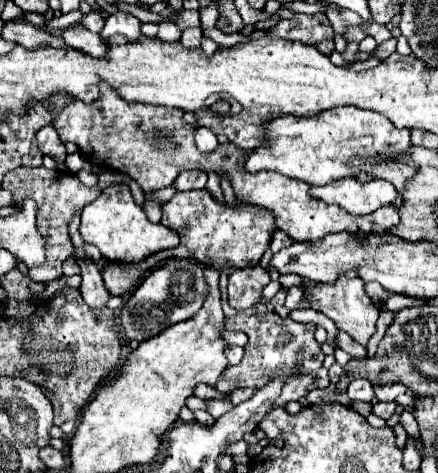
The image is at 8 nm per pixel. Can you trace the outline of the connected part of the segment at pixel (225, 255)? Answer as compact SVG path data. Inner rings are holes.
M207 190L177 192L165 206L161 224L175 230L181 238L177 258L195 258L213 268L249 268L257 266L263 252L269 248L269 238L275 232L273 214L257 206L221 206Z

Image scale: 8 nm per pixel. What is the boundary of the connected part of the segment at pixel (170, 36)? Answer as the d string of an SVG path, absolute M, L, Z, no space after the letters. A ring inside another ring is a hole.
M165 20L159 24L159 34L157 34L163 42L177 42L181 38L181 28L171 22L171 20Z

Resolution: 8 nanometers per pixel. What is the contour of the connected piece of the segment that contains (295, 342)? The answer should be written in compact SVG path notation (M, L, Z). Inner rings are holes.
M225 304L225 318L227 318L227 328L229 330L237 330L237 332L245 332L249 336L249 344L245 346L245 356L241 360L241 364L229 366L225 370L225 374L219 378L217 382L217 390L223 394L231 394L235 388L261 388L265 386L265 382L273 380L277 374L281 374L281 370L293 370L293 362L297 358L297 350L305 350L305 358L301 362L301 370L297 372L311 372L317 370L323 364L325 354L321 352L321 346L315 340L315 324L301 324L301 322L293 322L291 318L281 318L275 312L269 312L263 304L255 304L247 310L233 310L227 308ZM241 320L257 320L255 326L247 326L241 324Z

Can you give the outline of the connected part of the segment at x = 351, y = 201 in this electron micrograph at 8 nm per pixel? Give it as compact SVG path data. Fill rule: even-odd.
M339 178L325 186L311 186L309 194L327 204L337 204L351 214L369 214L397 200L397 190L387 180L357 182L355 178Z

